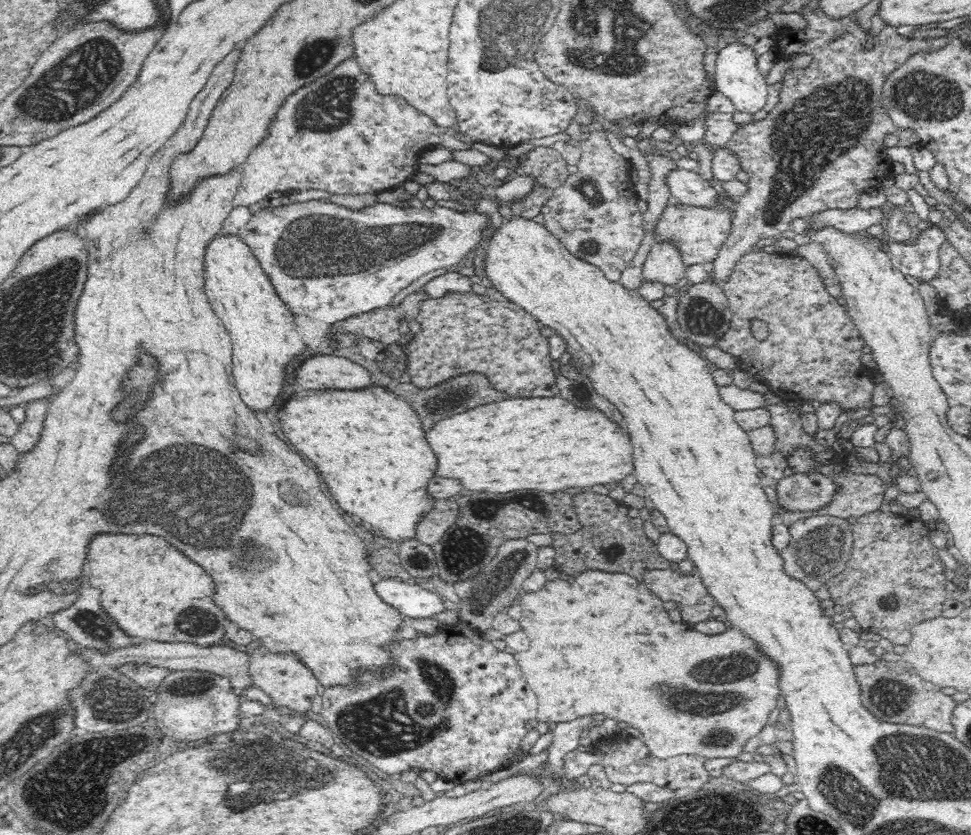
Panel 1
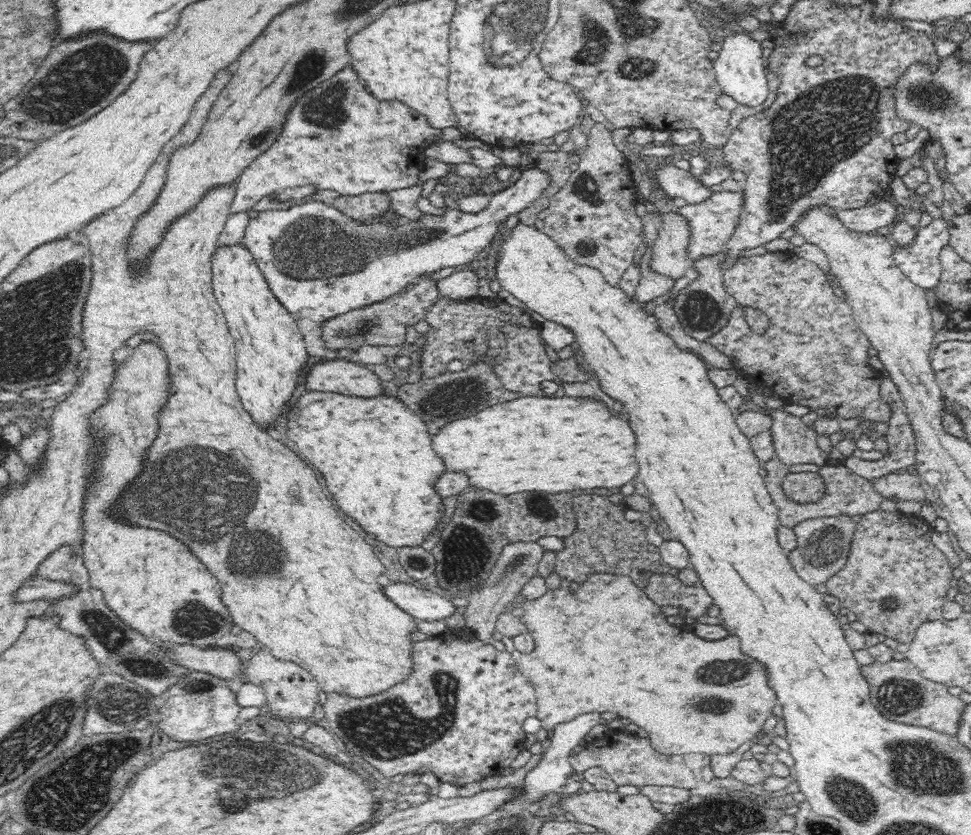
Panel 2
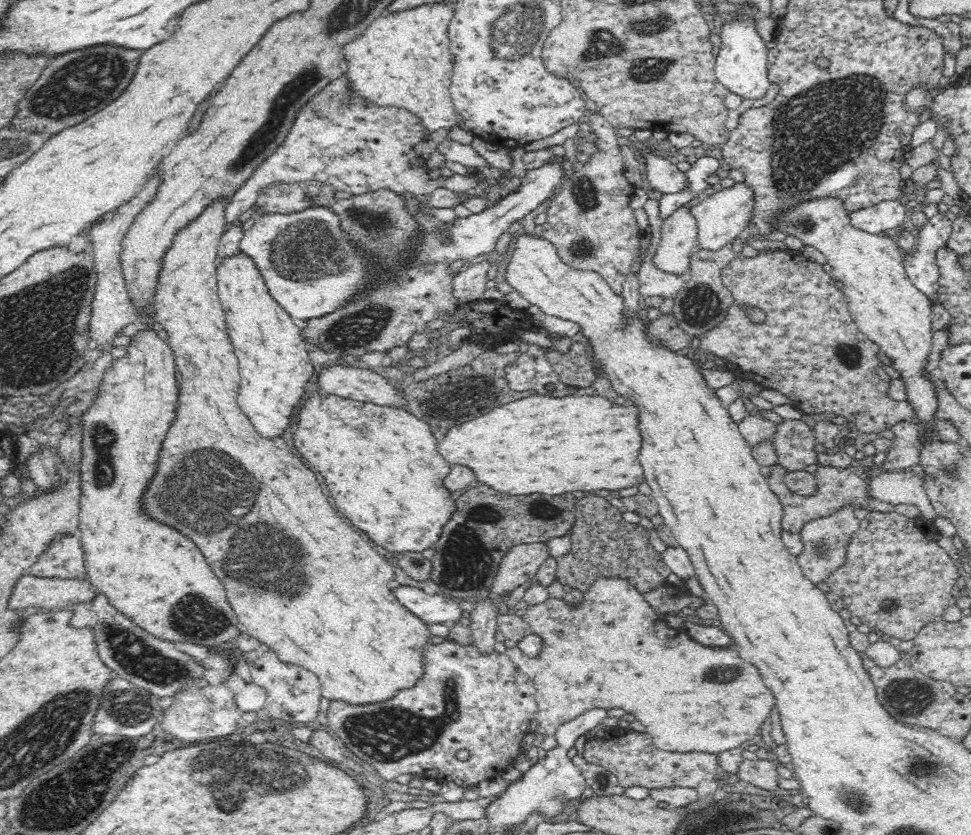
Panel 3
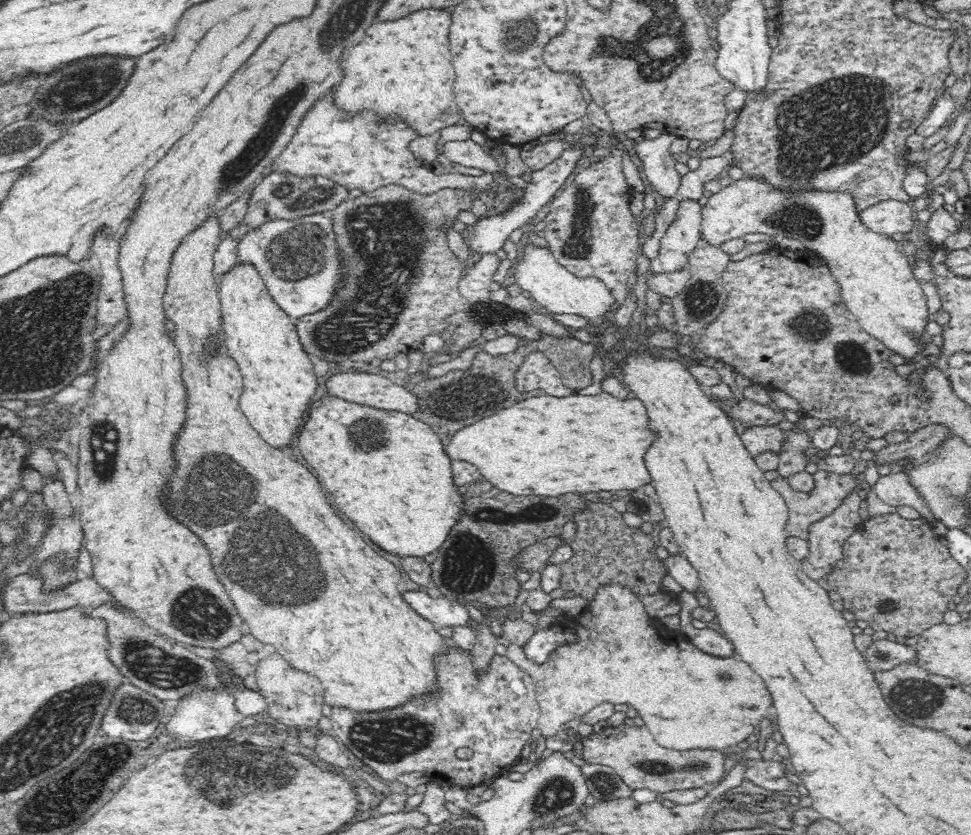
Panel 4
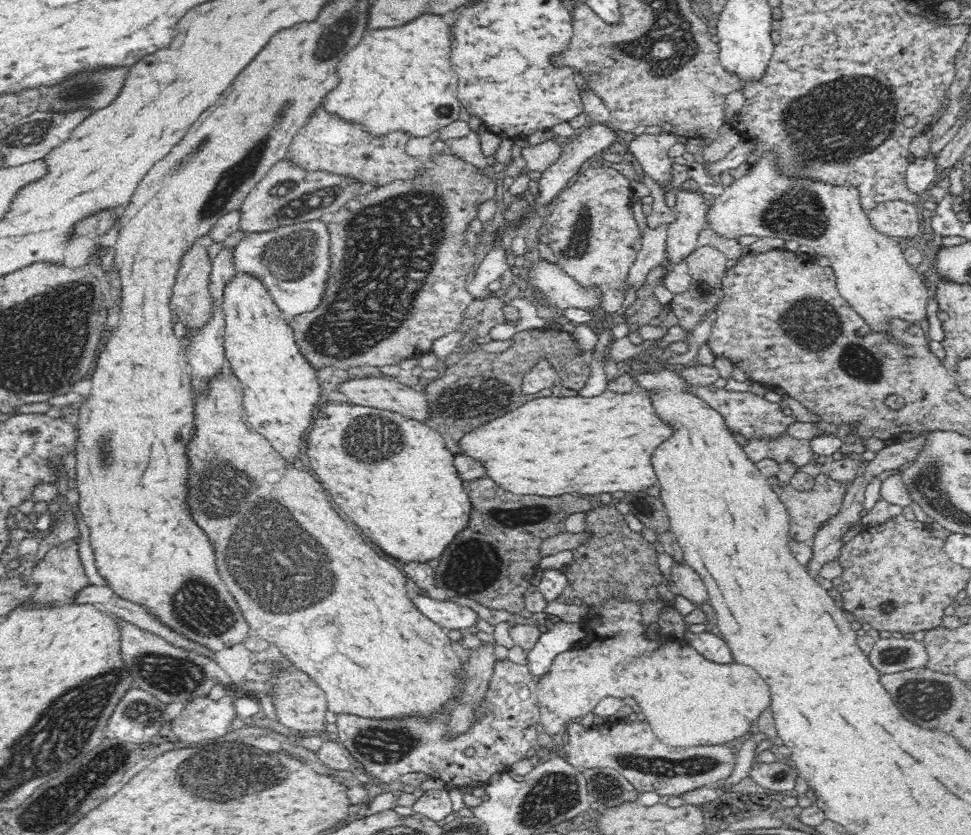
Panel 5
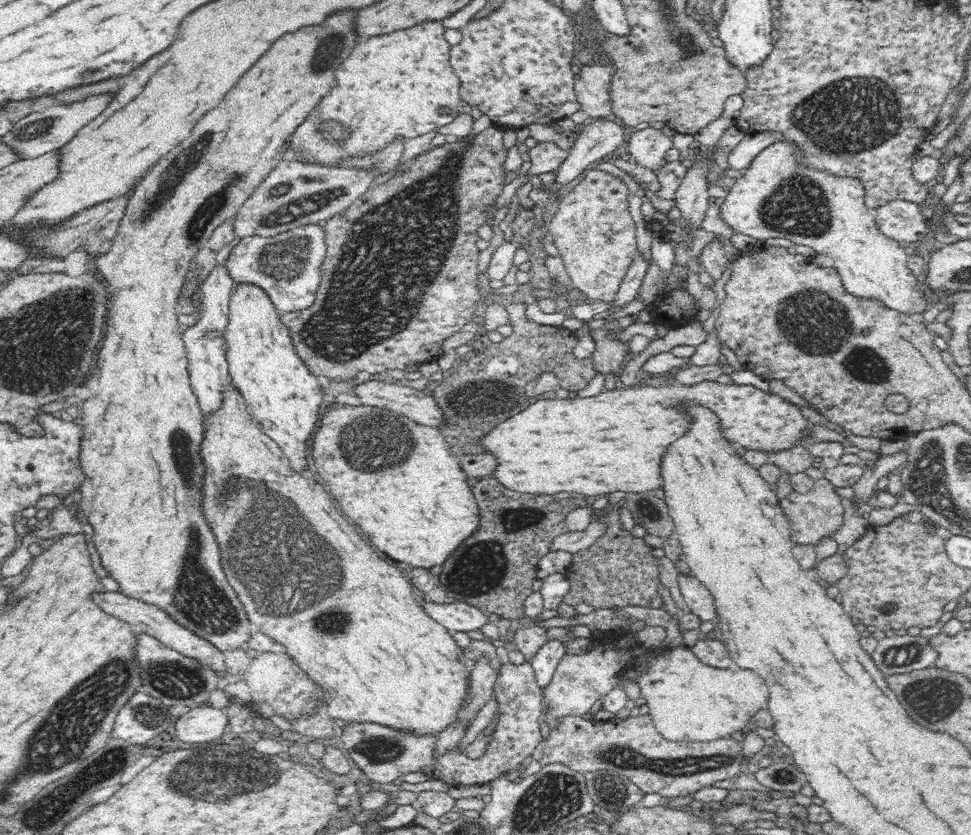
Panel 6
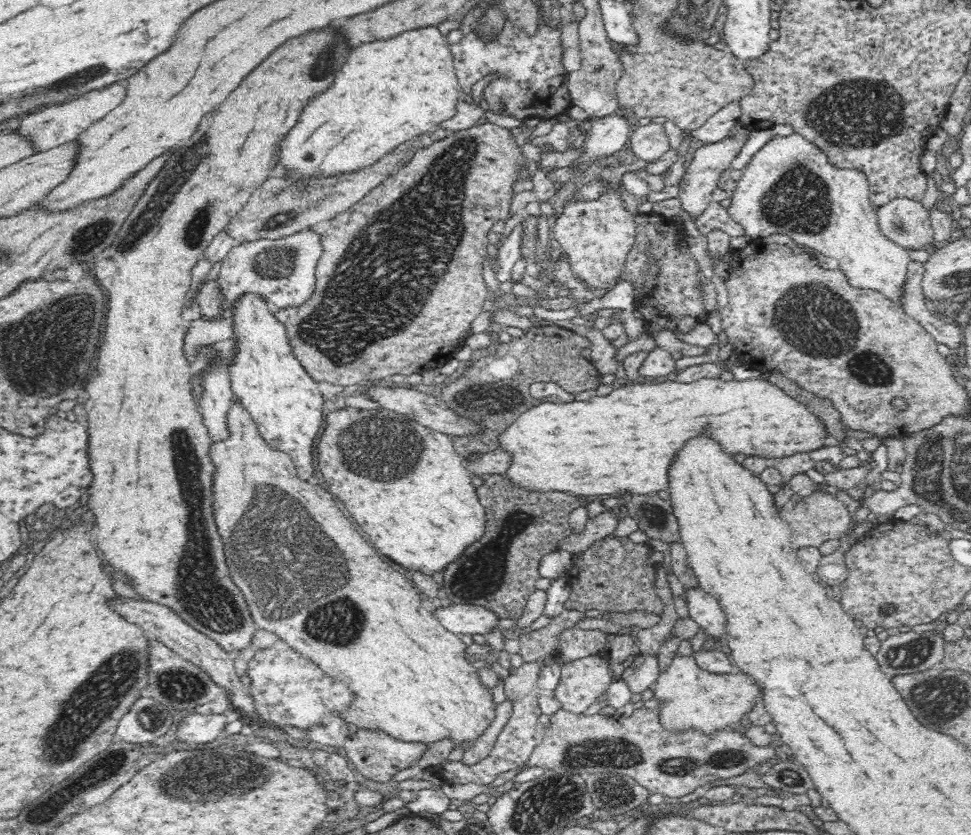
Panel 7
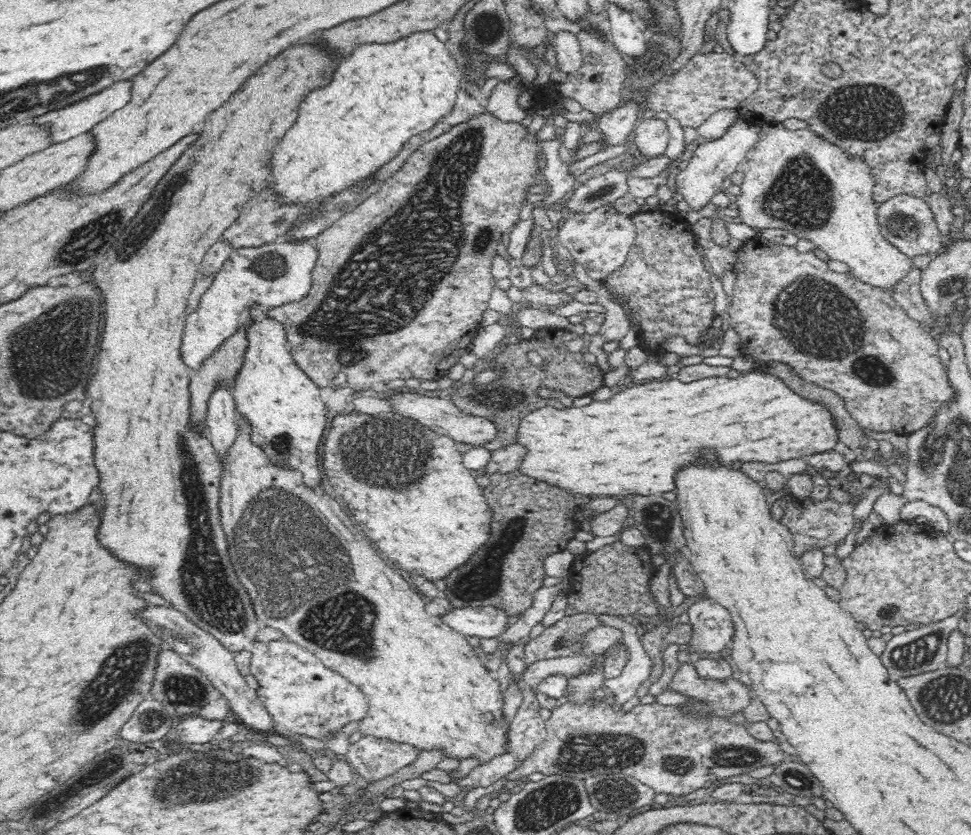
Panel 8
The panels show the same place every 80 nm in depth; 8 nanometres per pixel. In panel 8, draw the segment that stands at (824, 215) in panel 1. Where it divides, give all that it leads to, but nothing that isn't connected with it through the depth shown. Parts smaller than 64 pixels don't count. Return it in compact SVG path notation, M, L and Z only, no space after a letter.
M898 195L878 205L877 217L881 233L898 251L913 259L918 255L933 256L942 249L942 239L934 221L934 214L926 199L910 195Z

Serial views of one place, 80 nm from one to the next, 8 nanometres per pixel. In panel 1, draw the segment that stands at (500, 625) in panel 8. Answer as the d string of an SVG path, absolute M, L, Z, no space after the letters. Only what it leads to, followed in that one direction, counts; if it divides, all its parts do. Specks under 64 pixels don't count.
M394 578L375 580L373 585L377 596L404 618L432 618L445 610L441 597L429 586Z

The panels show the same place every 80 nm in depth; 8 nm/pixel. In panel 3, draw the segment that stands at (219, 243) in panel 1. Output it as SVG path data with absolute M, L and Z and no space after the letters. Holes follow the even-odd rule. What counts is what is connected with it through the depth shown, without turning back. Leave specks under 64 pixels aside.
M238 250L232 256L224 256L222 260L217 260L216 266L218 298L225 312L227 331L238 359L240 373L238 404L259 434L264 438L280 441L282 432L288 428L288 418L292 418L292 414L298 410L296 402L300 402L306 392L304 388L306 382L314 374L314 366L308 355L307 344L300 335L301 328L293 322L291 316L269 293L264 277L250 256ZM323 393L319 395L312 395L305 400L303 405L300 405L298 412L297 428L294 428L292 434L292 441L294 448L300 453L299 457L305 462L305 464L320 472L326 480L325 488L330 488L330 498L336 502L336 510L339 510L340 514L351 522L360 530L363 530L375 544L383 546L390 552L425 552L434 547L436 540L440 538L442 534L442 528L444 524L450 520L452 512L455 511L456 495L450 494L448 489L444 487L444 478L446 474L450 472L448 468L448 461L437 451L436 438L430 432L431 428L425 420L420 420L417 416L414 416L408 409L402 406L382 406L381 404L374 404L373 402L362 402L360 400L354 400L350 398L344 398L342 396Z

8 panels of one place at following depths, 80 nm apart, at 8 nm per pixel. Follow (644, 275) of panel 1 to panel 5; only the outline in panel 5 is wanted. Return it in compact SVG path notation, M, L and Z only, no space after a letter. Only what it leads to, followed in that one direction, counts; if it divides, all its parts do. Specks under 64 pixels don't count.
M678 190L676 196L676 218L667 226L666 262L654 266L648 272L645 287L642 289L643 294L652 292L657 286L658 278L670 272L675 264L686 260L696 250L697 238L705 228L708 207L704 200L707 195L698 190L696 193Z

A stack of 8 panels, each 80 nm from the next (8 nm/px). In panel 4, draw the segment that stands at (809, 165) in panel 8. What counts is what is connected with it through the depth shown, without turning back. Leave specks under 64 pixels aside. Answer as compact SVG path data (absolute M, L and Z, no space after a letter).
M743 178L741 180L734 181L730 186L722 188L718 193L708 194L708 201L706 204L702 205L702 222L701 222L701 244L706 244L712 247L720 248L727 240L732 240L732 238L743 238L747 234L754 234L754 232L762 232L762 234L769 234L770 236L777 236L780 238L796 238L804 245L805 250L812 249L815 250L818 255L826 260L826 266L830 269L830 272L836 277L836 282L840 289L841 297L847 306L847 309L852 313L852 316L856 316L858 324L873 336L874 339L878 340L887 349L892 351L892 354L898 354L904 358L904 364L912 364L913 358L917 357L926 346L926 343L922 341L922 337L926 334L926 326L930 320L928 317L928 306L927 306L927 296L924 294L922 287L918 285L918 281L914 279L912 275L911 260L908 259L905 254L899 248L900 244L895 243L895 240L891 236L881 235L877 232L872 232L870 229L864 227L860 221L858 221L859 212L856 211L854 207L854 199L850 194L844 192L797 192L790 193L788 191L778 191L775 190L772 186L769 186L763 180L753 180L752 178Z

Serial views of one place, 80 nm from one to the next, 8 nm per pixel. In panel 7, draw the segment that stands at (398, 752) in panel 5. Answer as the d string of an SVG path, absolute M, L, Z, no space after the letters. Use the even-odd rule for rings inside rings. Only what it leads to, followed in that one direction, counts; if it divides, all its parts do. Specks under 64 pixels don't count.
M535 660L530 663L525 662L519 668L508 668L509 675L501 681L505 698L511 701L512 714L500 735L497 736L486 758L474 764L464 764L462 761L447 759L430 770L434 770L434 774L440 776L444 782L452 785L468 784L468 782L488 785L496 780L498 774L514 770L520 764L526 763L533 750L542 742L545 733L548 731L544 728L544 724L540 722L542 711L538 706L538 693L541 692L541 688L537 685L540 667L541 662ZM357 728L355 734L349 732L343 744L346 756L355 764L357 771L368 780L388 782L404 768L410 768L429 749L430 743L406 742L376 730Z

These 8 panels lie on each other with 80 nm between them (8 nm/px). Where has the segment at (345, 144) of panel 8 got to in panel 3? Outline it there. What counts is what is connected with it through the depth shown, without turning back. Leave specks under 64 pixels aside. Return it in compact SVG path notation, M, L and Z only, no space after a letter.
M432 2L408 10L396 10L388 16L374 20L374 24L370 24L370 28L366 28L366 32L358 40L346 44L346 73L354 94L368 98L378 107L399 107L416 114L430 133L459 126L460 117L450 98L453 70L448 28L454 16L452 6L448 2Z

